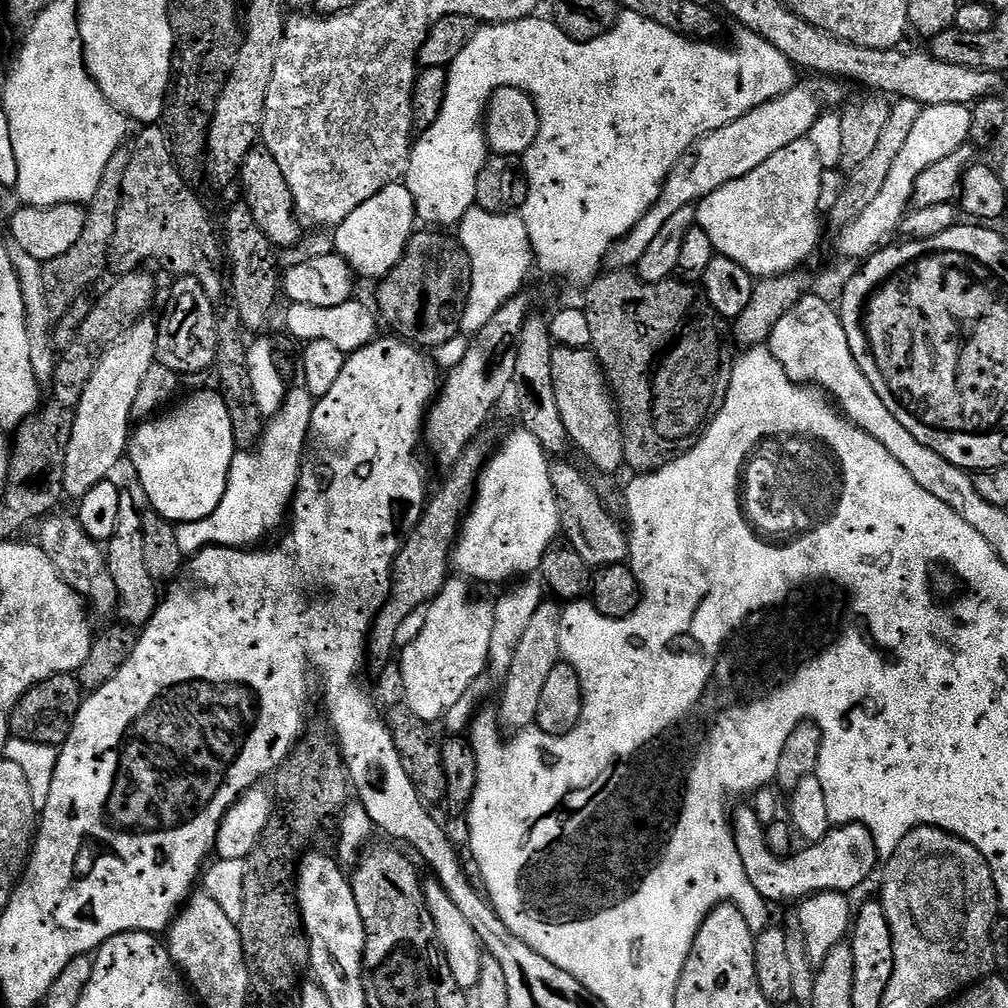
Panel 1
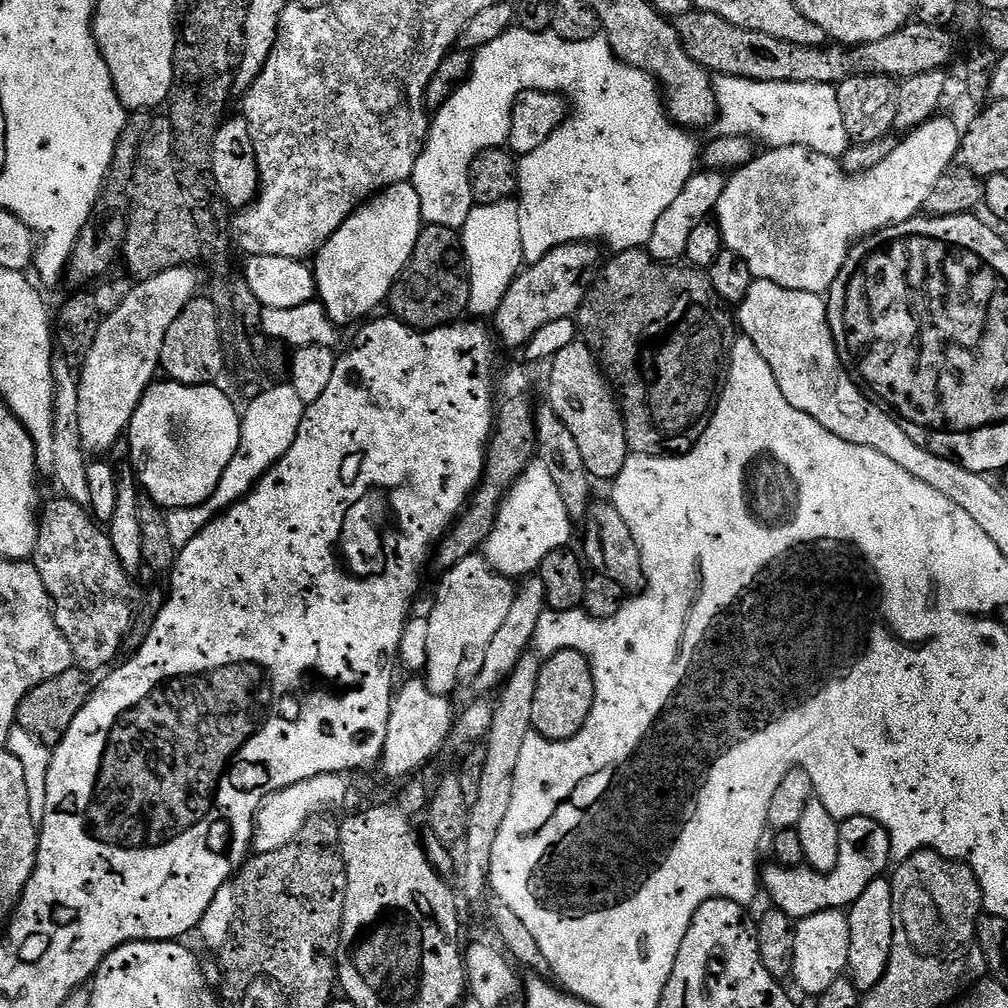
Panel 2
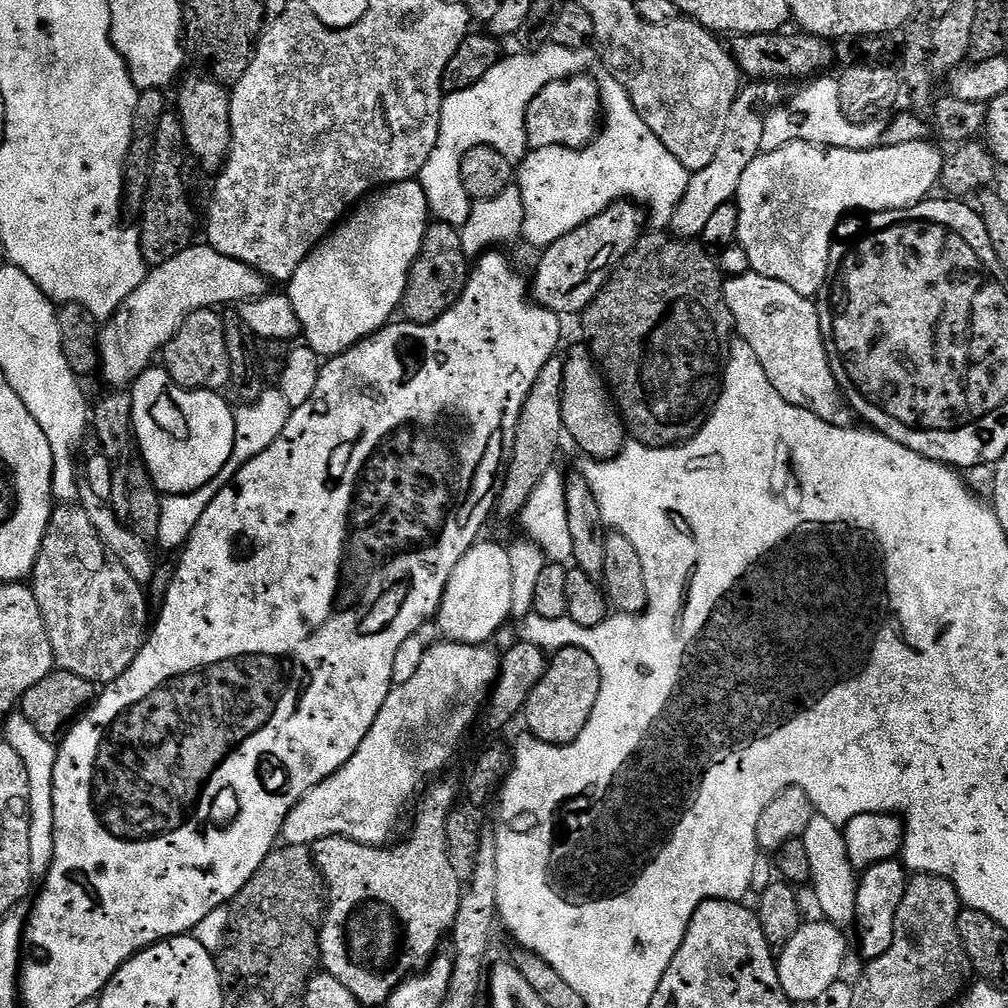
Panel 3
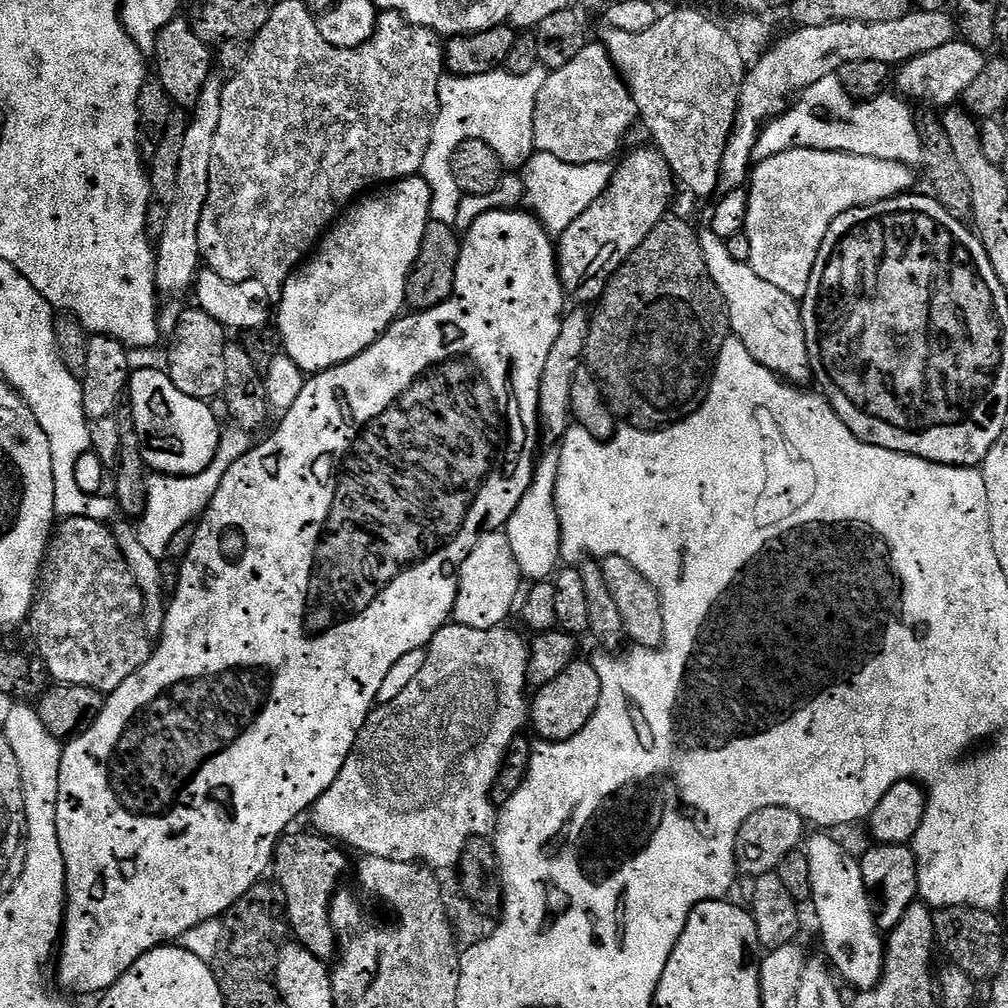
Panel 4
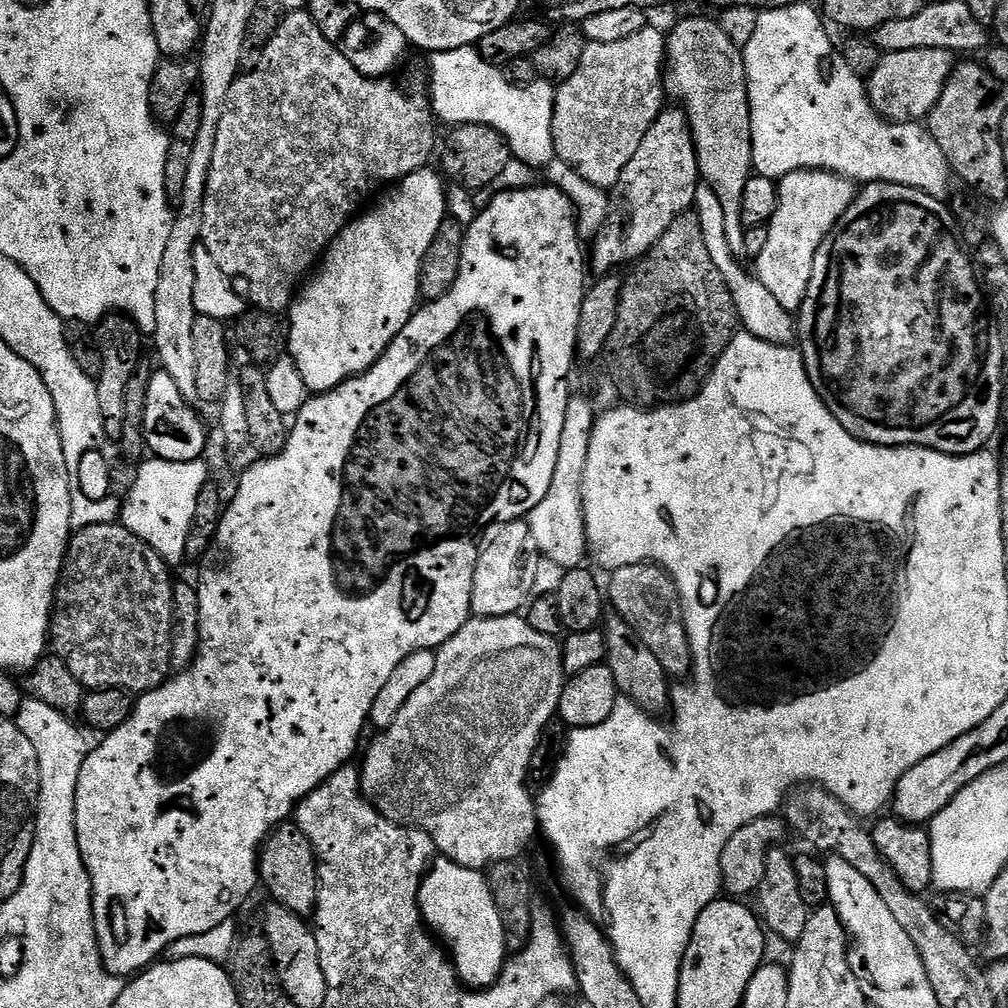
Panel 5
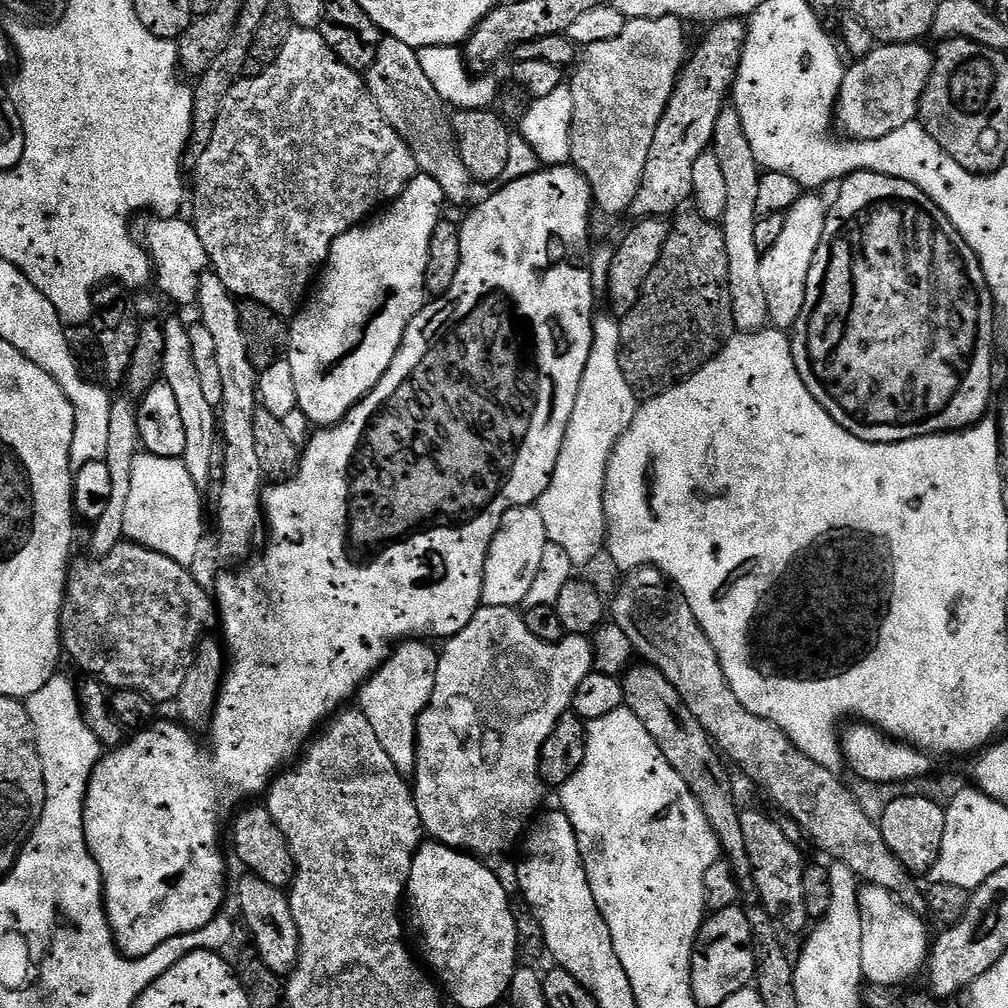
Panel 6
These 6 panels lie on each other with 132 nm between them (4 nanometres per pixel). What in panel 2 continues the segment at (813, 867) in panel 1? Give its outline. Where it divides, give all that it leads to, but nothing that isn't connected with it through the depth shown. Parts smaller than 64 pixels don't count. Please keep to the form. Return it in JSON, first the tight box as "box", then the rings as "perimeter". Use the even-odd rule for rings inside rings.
{"box":[762,816,893,922],"perimeter":[[[849,816],[840,824],[837,865],[823,878],[821,873],[809,866],[785,868],[772,862],[765,872],[763,869],[762,888],[768,891],[772,899],[771,907],[782,910],[782,914],[789,916],[793,922],[799,922],[831,908],[851,908],[865,892],[866,886],[870,886],[870,882],[881,879],[889,871],[893,860],[888,831],[870,818]]]}

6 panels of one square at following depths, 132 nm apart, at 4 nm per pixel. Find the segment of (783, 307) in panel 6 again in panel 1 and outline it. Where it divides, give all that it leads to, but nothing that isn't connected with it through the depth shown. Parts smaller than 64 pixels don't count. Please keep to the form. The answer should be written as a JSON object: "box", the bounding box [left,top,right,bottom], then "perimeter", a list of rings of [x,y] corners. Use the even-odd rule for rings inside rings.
{"box":[695,104,972,278],"perimeter":[[[966,104],[921,107],[917,121],[914,122],[910,136],[906,139],[906,144],[902,146],[901,153],[895,160],[885,186],[879,191],[878,198],[870,203],[867,210],[868,232],[848,230],[843,233],[845,236],[840,240],[842,250],[840,252],[845,257],[867,257],[877,251],[876,241],[881,240],[880,236],[885,236],[887,232],[901,227],[916,194],[918,174],[922,174],[922,170],[926,170],[926,166],[934,166],[934,162],[942,162],[942,158],[946,158],[946,154],[954,154],[954,150],[969,143],[971,118],[972,109]],[[771,163],[756,168],[749,176],[736,180],[730,190],[721,190],[710,194],[695,205],[696,222],[699,228],[706,230],[710,242],[714,242],[717,254],[726,258],[734,258],[738,266],[747,270],[753,278],[782,276],[795,273],[803,260],[808,260],[816,252],[820,244],[820,194],[808,183],[813,183],[814,176],[804,172],[800,180],[804,184],[776,184],[780,180],[780,172]],[[904,211],[906,212],[904,213]]]}

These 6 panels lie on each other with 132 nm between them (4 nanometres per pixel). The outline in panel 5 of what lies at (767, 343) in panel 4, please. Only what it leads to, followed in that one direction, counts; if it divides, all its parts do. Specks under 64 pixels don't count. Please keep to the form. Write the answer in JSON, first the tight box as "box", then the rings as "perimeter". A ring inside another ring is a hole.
{"box":[694,183,798,345],"perimeter":[[[701,183],[700,187],[696,189],[694,211],[704,231],[706,246],[714,258],[714,266],[718,266],[722,278],[728,283],[728,291],[734,305],[735,315],[738,317],[739,323],[740,320],[744,323],[741,324],[743,331],[768,340],[772,344],[791,345],[798,336],[798,324],[793,313],[786,311],[782,302],[778,302],[778,298],[774,298],[774,294],[770,294],[770,290],[766,290],[766,286],[762,286],[755,275],[748,273],[747,276],[740,269],[741,261],[733,256],[732,251],[728,249],[728,243],[724,237],[724,217],[726,214],[722,210],[722,202],[718,202],[718,194],[714,194],[710,185]]]}

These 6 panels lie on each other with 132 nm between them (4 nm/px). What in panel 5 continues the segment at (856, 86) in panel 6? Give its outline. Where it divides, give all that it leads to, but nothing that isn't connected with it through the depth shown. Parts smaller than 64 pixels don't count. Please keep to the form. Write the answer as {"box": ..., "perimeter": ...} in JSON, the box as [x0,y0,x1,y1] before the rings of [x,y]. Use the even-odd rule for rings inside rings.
{"box":[867,50,953,124],"perimeter":[[[946,50],[885,52],[872,75],[867,77],[868,98],[885,120],[893,124],[915,124],[923,121],[938,102],[946,82],[952,77],[953,67],[953,53]]]}

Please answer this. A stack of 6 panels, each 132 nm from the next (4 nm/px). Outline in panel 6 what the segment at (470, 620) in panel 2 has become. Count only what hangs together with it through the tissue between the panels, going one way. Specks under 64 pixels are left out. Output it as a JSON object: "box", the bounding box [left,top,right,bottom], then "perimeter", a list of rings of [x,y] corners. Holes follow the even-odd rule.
{"box":[482,506,550,608],"perimeter":[[[525,506],[506,510],[494,538],[490,542],[488,557],[484,563],[482,601],[490,608],[516,608],[532,592],[544,555],[550,549],[546,534],[546,522],[542,522],[539,507]]]}

